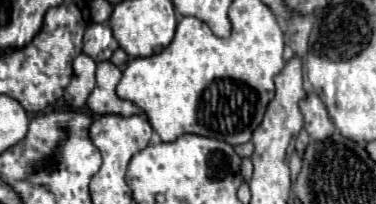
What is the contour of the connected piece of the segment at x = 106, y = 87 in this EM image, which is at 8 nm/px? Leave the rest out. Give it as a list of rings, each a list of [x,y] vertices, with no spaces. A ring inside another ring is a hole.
[[[100,62],[96,68],[96,88],[88,98],[88,108],[102,116],[102,114],[122,114],[122,116],[144,116],[142,108],[138,108],[130,100],[122,100],[116,96],[116,86],[122,78],[122,72],[112,62]]]

